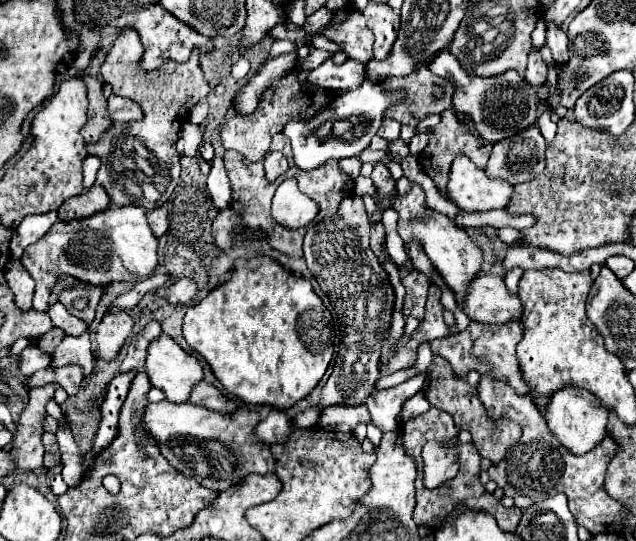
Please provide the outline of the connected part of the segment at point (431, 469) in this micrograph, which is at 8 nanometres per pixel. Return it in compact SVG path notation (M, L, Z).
M427 443L423 447L423 471L425 471L425 487L433 489L441 483L455 477L459 465L457 465L457 453L455 449L447 449L439 443Z

